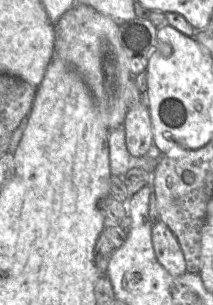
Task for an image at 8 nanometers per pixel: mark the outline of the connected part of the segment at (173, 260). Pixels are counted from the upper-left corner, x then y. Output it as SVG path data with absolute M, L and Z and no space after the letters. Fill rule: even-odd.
M165 223L152 226L152 244L158 262L173 276L186 273L186 263L179 242Z

